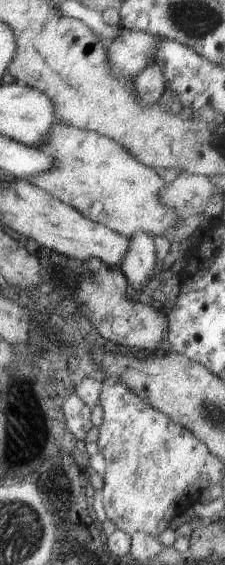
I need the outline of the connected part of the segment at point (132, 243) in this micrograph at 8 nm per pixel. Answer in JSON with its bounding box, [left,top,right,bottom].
[118,233,156,292]

